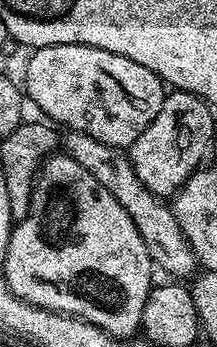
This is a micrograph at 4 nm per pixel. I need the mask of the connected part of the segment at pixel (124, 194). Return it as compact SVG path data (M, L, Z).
M71 130L65 136L63 138L64 151L73 161L79 162L127 210L128 216L134 222L144 244L147 246L148 253L151 254L154 265L160 271L162 269L173 275L170 277L190 277L196 271L194 269L195 266L197 267L196 253L186 242L185 235L178 224L178 220L174 218L172 209L162 199L151 195L142 186L128 159L121 156L121 159L118 160L120 156L118 149L106 146L105 143L91 138L85 132Z

